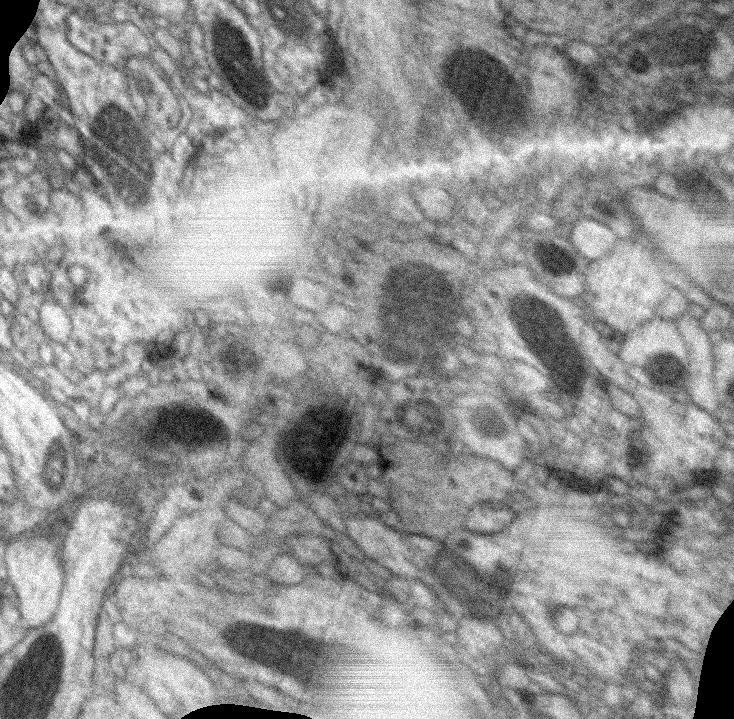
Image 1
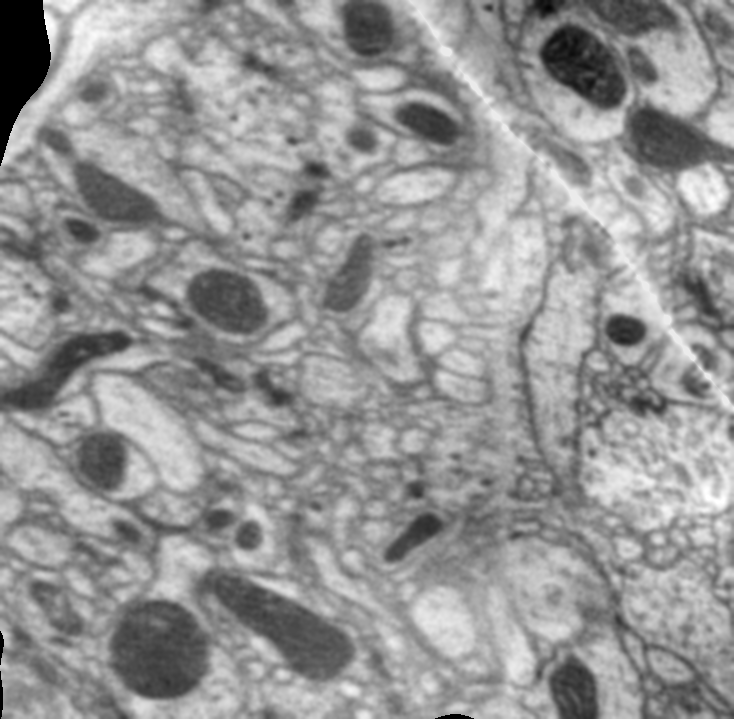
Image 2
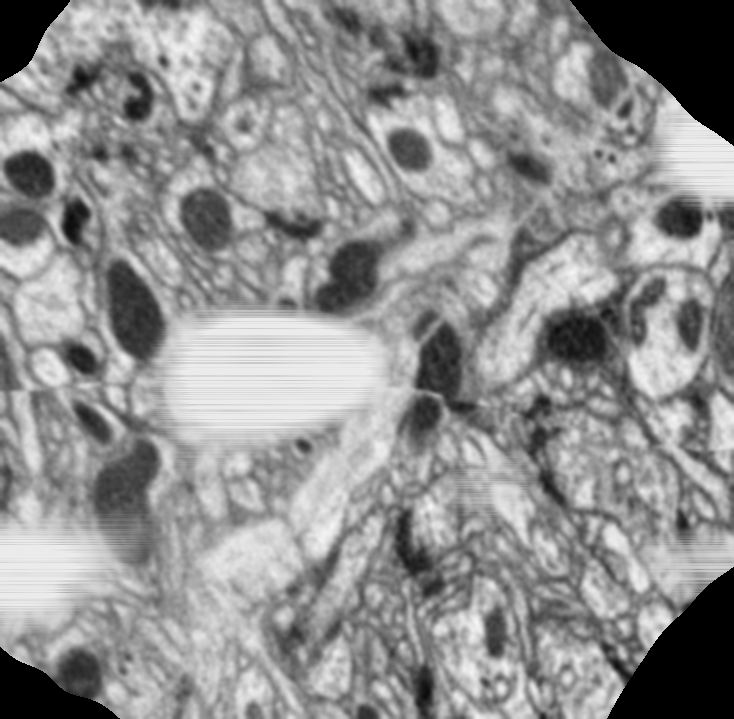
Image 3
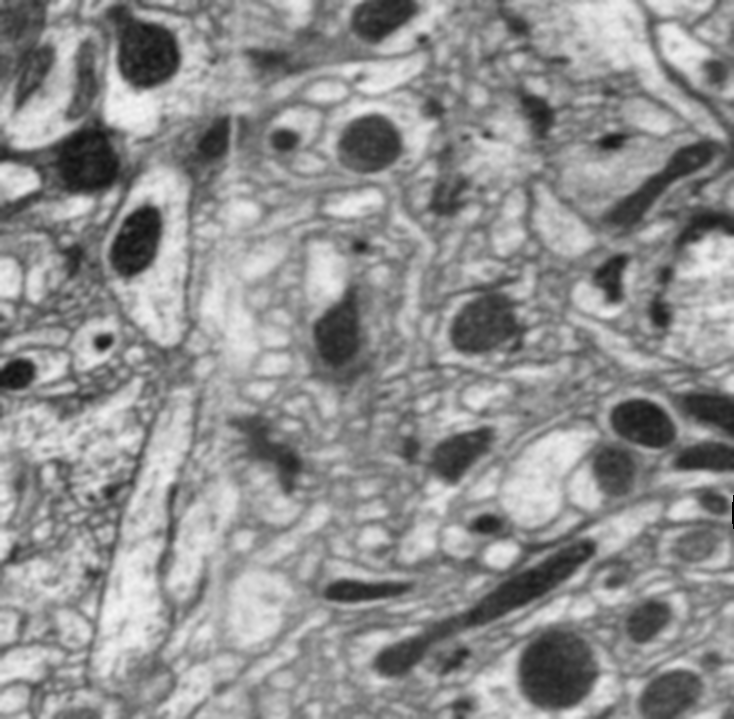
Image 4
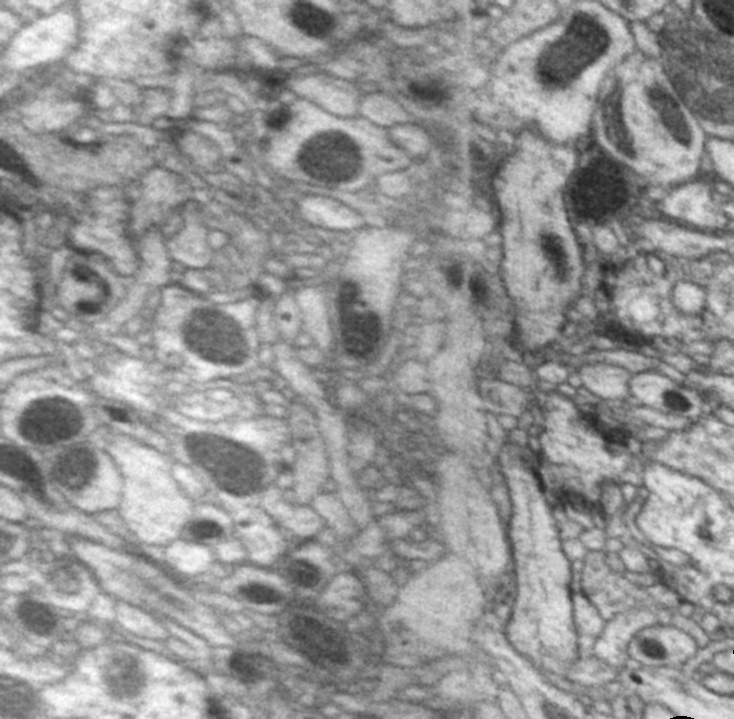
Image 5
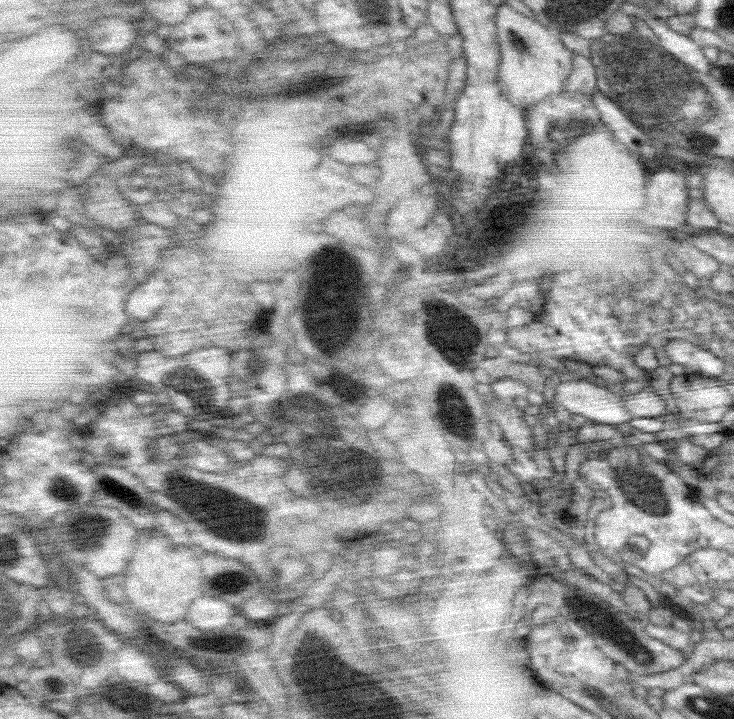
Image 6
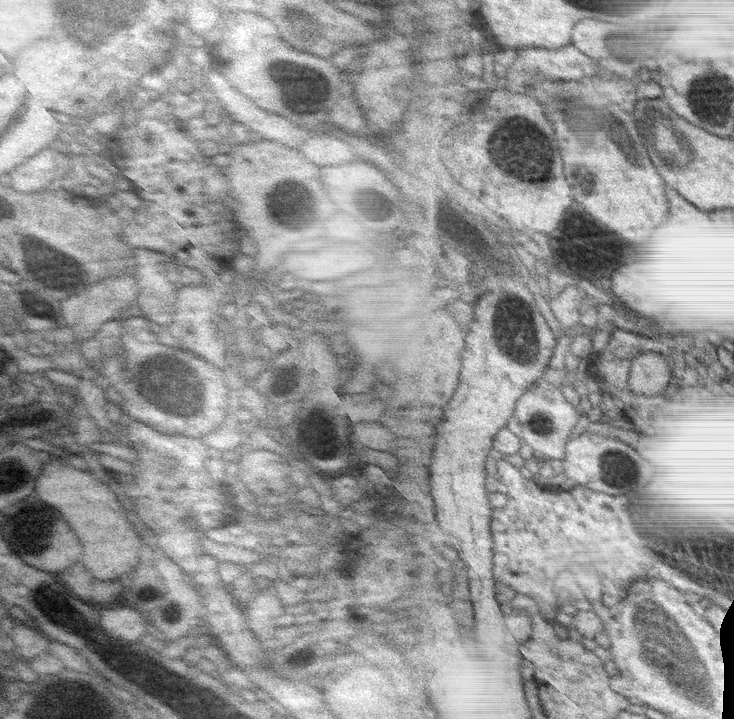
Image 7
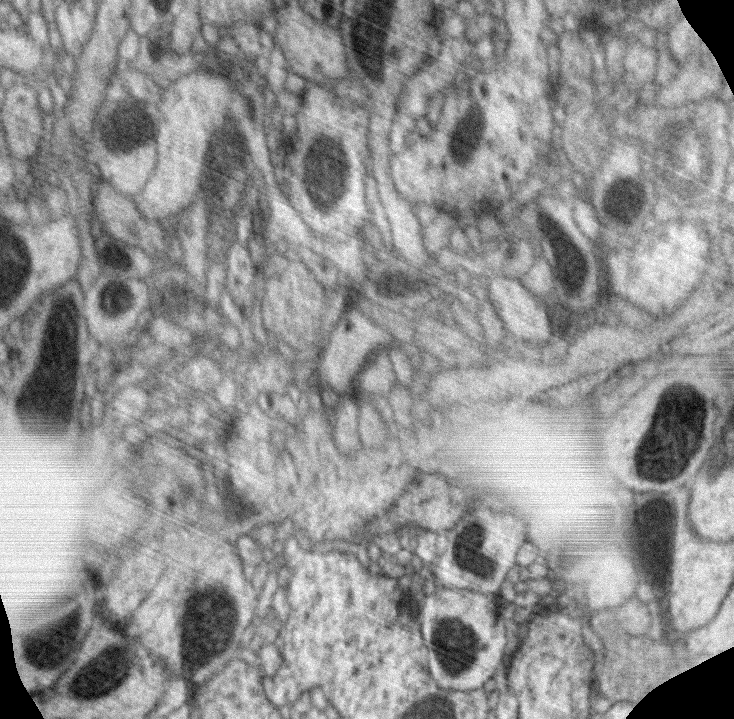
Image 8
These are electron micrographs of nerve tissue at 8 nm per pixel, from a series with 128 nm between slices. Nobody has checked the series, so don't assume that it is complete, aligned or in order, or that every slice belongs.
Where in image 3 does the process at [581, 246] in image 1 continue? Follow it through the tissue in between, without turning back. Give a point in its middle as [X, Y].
[46, 365]

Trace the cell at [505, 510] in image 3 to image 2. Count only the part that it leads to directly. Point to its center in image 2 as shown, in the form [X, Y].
[631, 322]

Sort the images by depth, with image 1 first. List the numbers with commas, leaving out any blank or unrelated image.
1, 6, 3, 5, 4, 7, 2, 8

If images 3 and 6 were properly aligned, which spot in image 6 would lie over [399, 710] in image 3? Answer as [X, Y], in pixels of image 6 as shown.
[669, 636]

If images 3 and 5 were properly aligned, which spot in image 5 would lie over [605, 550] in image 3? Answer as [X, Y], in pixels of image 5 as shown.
[715, 360]

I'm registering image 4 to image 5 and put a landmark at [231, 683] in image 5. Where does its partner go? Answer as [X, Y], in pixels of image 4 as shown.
[446, 674]

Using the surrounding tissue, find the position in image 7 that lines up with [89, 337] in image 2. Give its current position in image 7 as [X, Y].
[21, 406]

